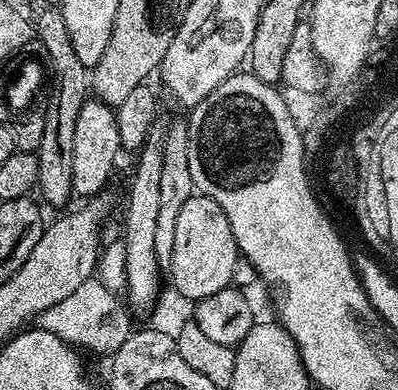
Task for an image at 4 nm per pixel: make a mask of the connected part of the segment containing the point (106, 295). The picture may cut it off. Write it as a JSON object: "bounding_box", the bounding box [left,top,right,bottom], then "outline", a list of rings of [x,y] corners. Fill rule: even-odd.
{"bounding_box":[37,277,133,356],"outline":[[[89,277],[75,290],[63,298],[61,302],[48,307],[37,317],[38,327],[55,334],[60,340],[83,347],[97,353],[112,356],[133,331],[129,318],[130,313],[120,300],[120,297],[109,290],[103,282],[95,277]]]}

